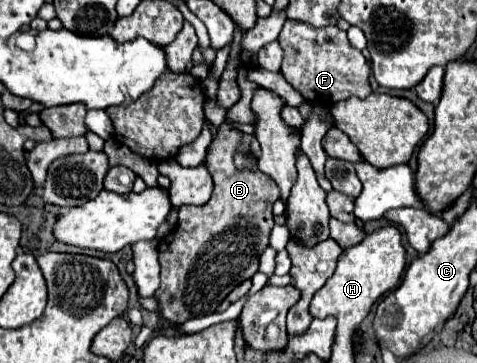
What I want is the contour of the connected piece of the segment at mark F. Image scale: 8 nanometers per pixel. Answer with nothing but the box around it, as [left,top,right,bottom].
[279,20,371,106]

